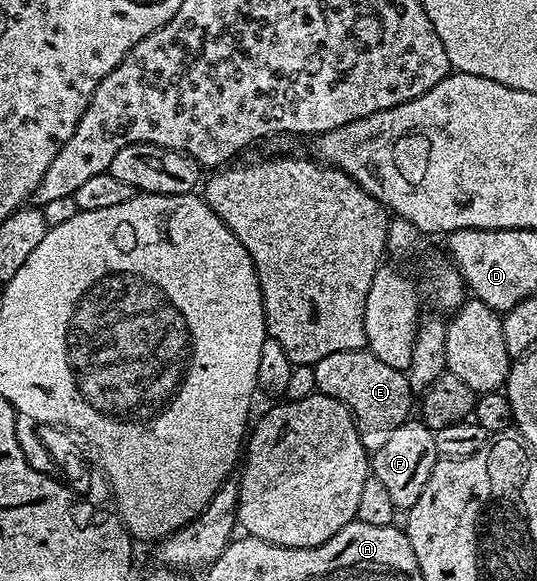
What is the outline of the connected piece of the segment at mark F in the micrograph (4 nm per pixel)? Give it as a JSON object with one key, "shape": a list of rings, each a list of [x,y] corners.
{"shape":[[[410,419],[395,427],[395,432],[387,438],[387,443],[383,443],[383,447],[372,450],[371,476],[383,483],[384,489],[391,494],[391,503],[395,503],[398,509],[408,511],[415,503],[419,503],[419,495],[423,495],[423,487],[427,487],[427,479],[431,479],[431,471],[438,459],[434,430],[428,429],[419,419]]]}

